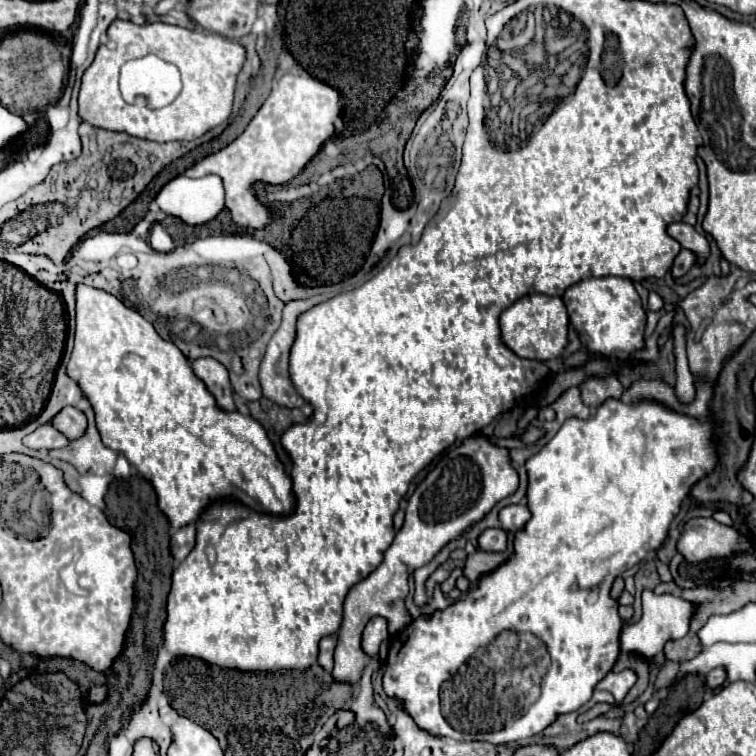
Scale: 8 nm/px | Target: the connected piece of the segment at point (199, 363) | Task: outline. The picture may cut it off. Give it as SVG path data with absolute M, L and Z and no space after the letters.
M196 358L192 362L192 368L200 380L208 386L212 396L216 398L218 406L224 410L236 410L234 398L232 398L232 386L228 378L228 370L224 364L220 364L216 358Z

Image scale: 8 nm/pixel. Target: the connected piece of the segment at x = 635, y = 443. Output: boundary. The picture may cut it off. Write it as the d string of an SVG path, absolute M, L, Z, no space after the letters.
M608 398L606 402L602 402L598 408L596 408L596 414L588 420L580 420L580 418L570 418L562 424L562 428L558 430L558 434L548 440L540 452L536 452L528 462L526 462L526 472L528 472L528 490L526 490L526 496L528 496L528 510L532 514L532 518L524 524L524 528L516 530L514 532L514 552L512 556L502 562L498 568L494 568L492 572L488 574L482 574L476 582L476 588L470 588L464 598L456 600L454 604L450 604L448 608L444 610L434 610L430 616L424 616L420 614L418 618L414 618L404 630L400 630L398 634L392 636L390 640L390 648L388 648L388 656L386 656L386 662L384 662L384 676L382 676L382 686L384 686L384 692L388 694L388 698L394 698L398 702L400 708L404 708L404 712L416 722L418 728L434 734L434 736L448 736L448 738L454 738L454 740L484 740L484 726L482 728L476 728L476 732L460 732L460 730L454 730L442 716L440 712L440 686L482 646L488 646L502 630L512 630L512 632L530 632L534 636L538 636L544 644L546 644L546 650L552 658L552 664L546 672L546 676L542 678L542 684L540 684L540 698L528 708L528 714L524 714L520 720L512 720L512 722L506 722L502 728L498 730L486 730L486 742L494 742L494 744L500 744L500 742L512 742L512 740L524 740L524 738L530 738L538 732L542 732L548 724L552 724L556 720L558 714L566 714L566 712L574 712L578 710L582 704L586 704L592 696L592 690L594 686L612 670L618 654L620 654L620 630L622 630L622 618L618 616L618 602L610 596L610 588L612 588L612 582L616 580L616 576L620 576L626 566L636 566L642 558L646 558L650 552L654 552L668 536L668 528L670 528L670 522L672 518L676 516L678 508L680 508L680 502L686 498L686 494L690 492L692 484L698 482L706 472L710 472L716 464L716 450L714 450L714 438L712 438L712 424L710 422L698 422L696 418L690 418L690 416L684 416L684 414L676 414L676 412L670 412L668 408L664 406L658 406L654 402L642 402L638 406L632 406L632 404L624 404L616 398Z

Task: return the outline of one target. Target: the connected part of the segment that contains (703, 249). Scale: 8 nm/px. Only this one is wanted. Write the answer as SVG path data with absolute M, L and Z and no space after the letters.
M672 222L668 226L668 234L674 240L678 240L682 248L694 250L698 254L698 258L706 258L708 256L708 240L702 234L698 234L694 230L694 226L684 224L684 222Z

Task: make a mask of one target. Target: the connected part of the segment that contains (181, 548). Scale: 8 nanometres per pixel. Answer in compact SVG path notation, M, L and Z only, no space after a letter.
M196 524L176 530L172 536L172 542L170 542L172 552L174 552L174 560L182 562L192 552L194 544L196 544Z

